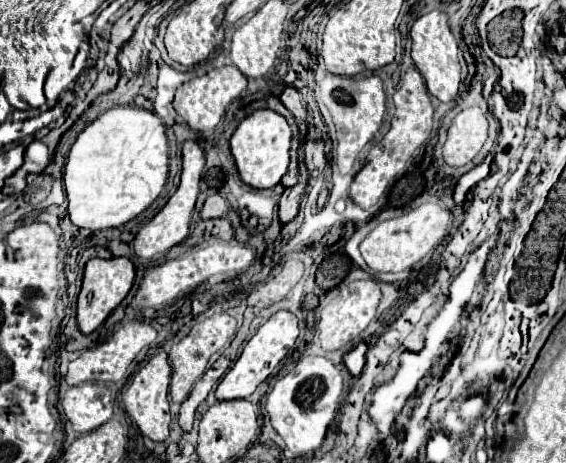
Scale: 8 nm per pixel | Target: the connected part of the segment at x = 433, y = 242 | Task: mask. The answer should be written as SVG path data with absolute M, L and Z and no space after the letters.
M432 202L422 204L404 216L380 222L360 244L362 258L366 260L372 272L402 272L416 264L418 260L422 260L438 244L442 244L442 240L450 234L452 222L454 222L452 210L448 210L446 206Z

